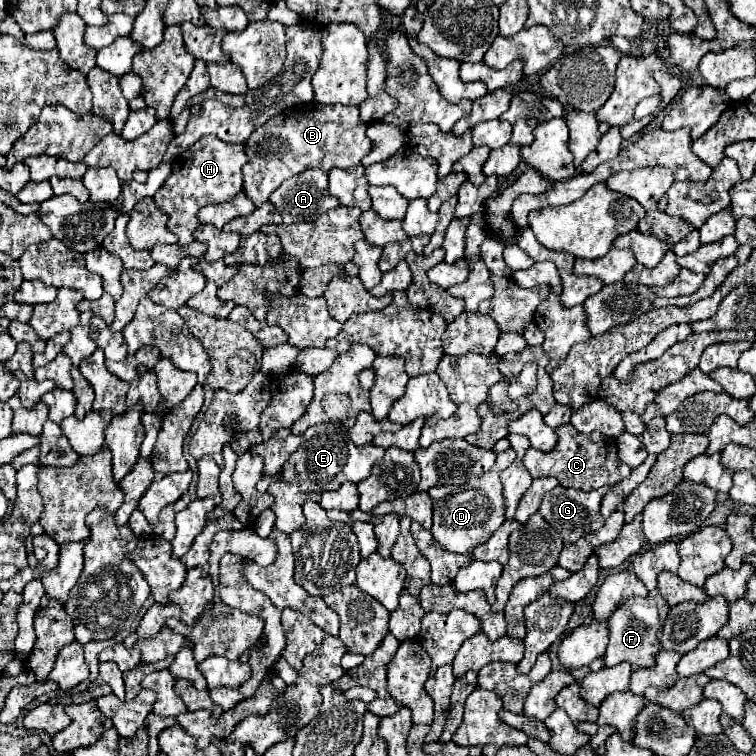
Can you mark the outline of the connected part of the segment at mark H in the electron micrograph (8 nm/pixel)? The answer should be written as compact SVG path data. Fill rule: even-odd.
M212 135L196 141L176 159L172 175L156 191L154 203L168 215L168 229L178 237L178 245L184 247L194 241L192 233L200 227L200 221L196 217L200 207L228 203L242 191L242 167L246 163L248 155L244 153L244 145L224 143Z

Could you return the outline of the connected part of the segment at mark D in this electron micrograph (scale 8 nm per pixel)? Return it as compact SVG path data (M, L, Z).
M510 447L496 457L496 465L492 471L484 473L484 477L472 479L468 485L454 487L454 485L436 485L428 493L434 503L434 525L432 535L434 539L452 553L460 555L472 555L472 549L492 537L496 529L506 521L506 507L504 507L504 495L502 495L502 483L500 473L512 465L516 459L516 451Z

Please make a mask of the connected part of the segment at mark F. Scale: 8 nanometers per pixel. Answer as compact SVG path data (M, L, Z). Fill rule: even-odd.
M654 593L654 597L634 597L624 601L608 619L608 631L610 631L610 643L604 653L604 665L614 667L622 661L628 661L636 669L650 669L656 665L656 655L660 653L658 643L658 631L660 625L664 625L664 617L670 611L668 603L660 597L660 593Z

